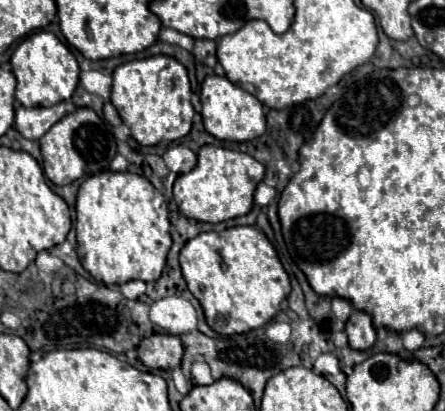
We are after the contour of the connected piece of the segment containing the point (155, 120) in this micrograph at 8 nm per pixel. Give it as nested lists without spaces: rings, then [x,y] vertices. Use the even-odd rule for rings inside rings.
[[[167,55],[135,59],[119,65],[113,71],[111,103],[139,145],[157,145],[163,141],[171,143],[185,137],[195,115],[187,69]]]

